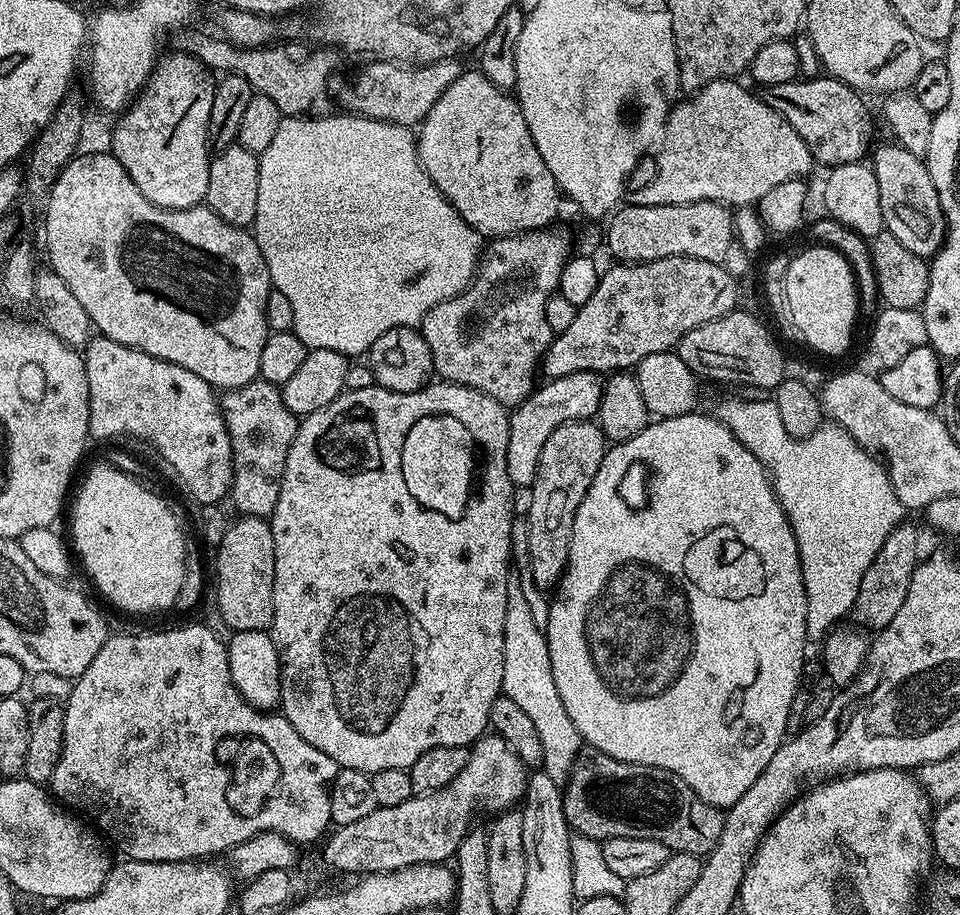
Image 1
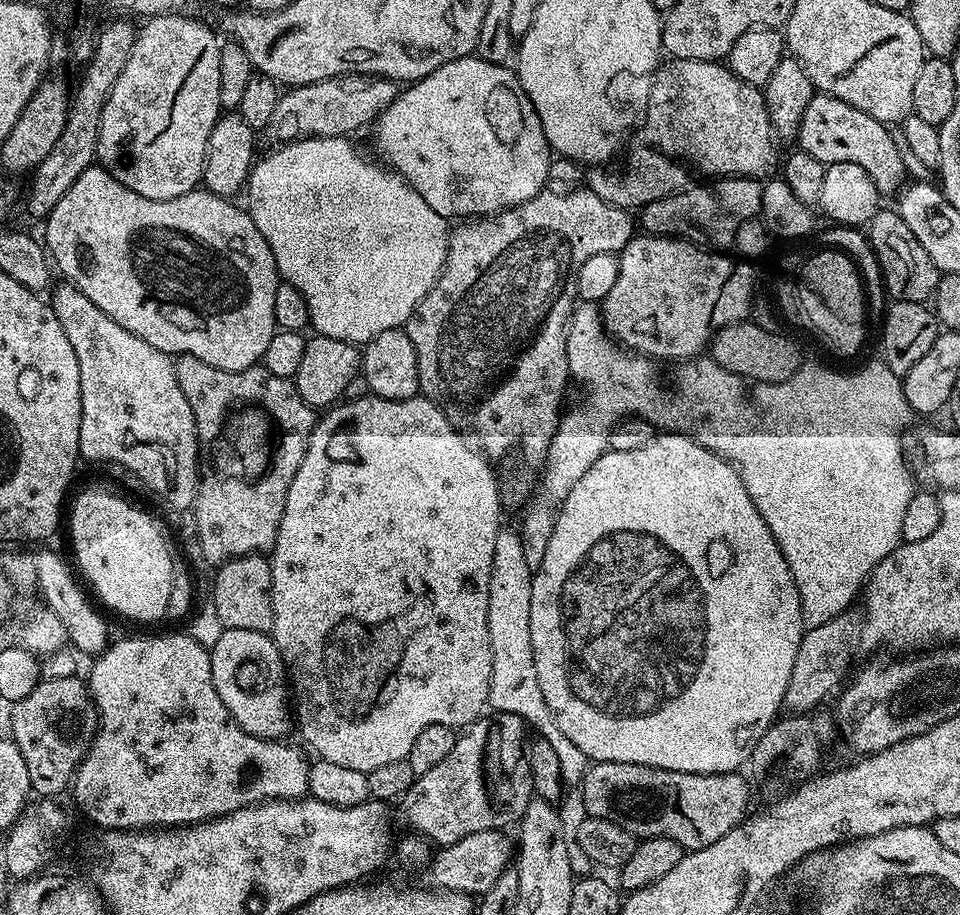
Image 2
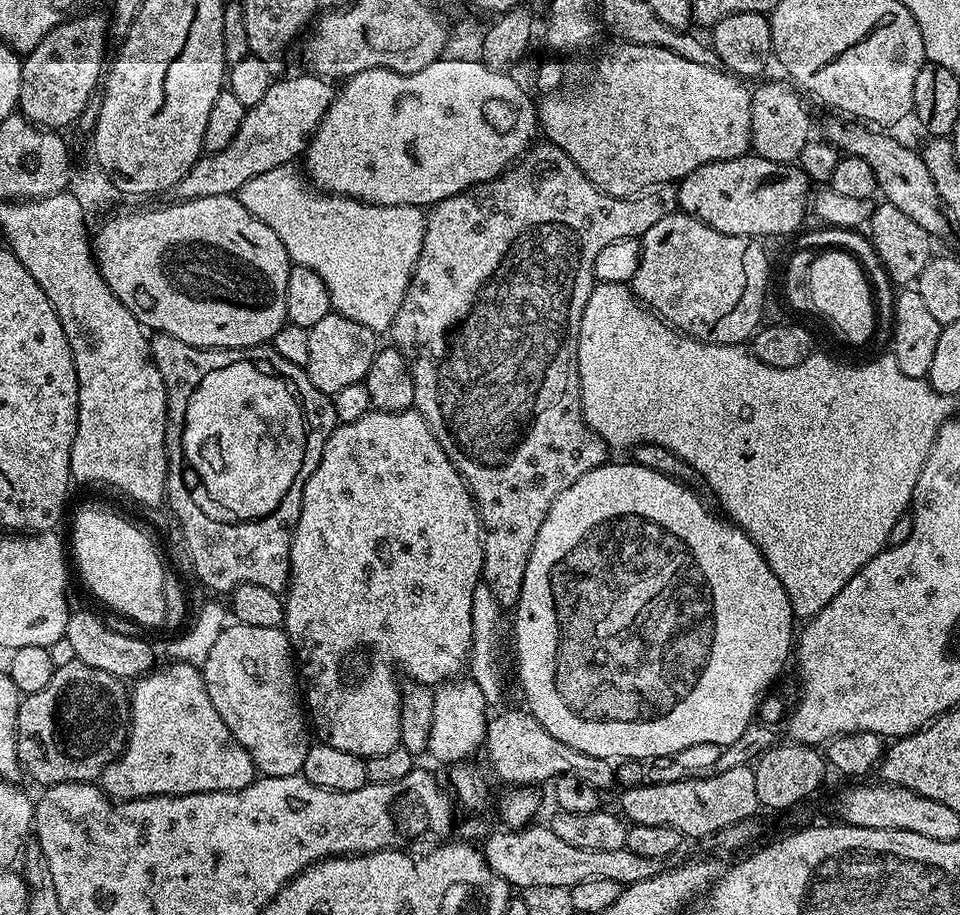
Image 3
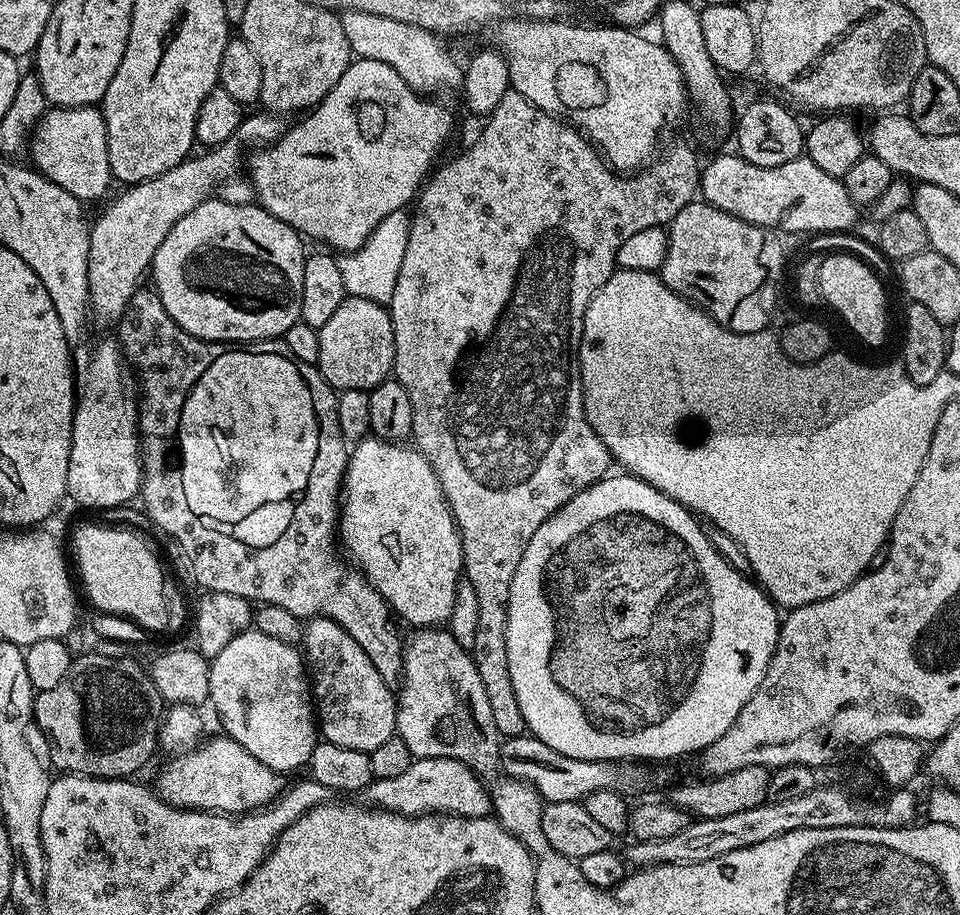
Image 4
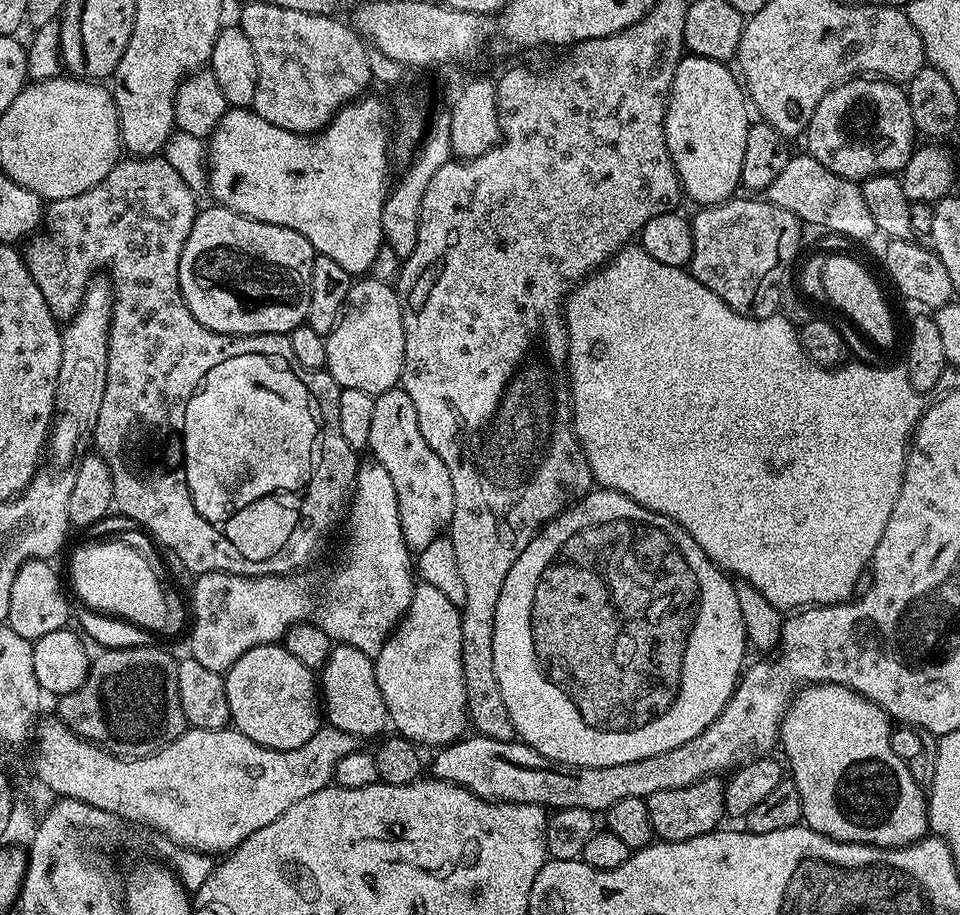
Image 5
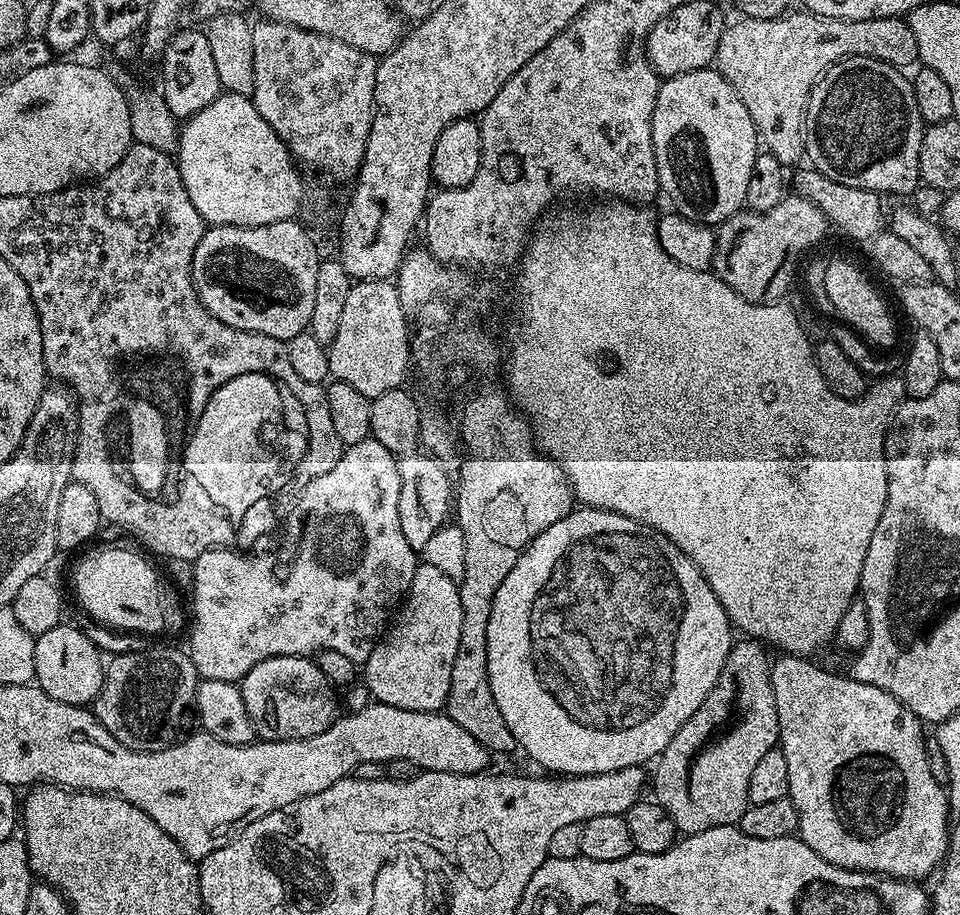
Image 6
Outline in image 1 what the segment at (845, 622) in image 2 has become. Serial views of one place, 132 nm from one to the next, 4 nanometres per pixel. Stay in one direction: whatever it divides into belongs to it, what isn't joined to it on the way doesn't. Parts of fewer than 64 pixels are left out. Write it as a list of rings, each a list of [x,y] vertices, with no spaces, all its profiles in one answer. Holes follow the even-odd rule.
[[[902,522],[882,542],[882,550],[870,562],[870,570],[862,574],[862,586],[858,586],[858,598],[854,609],[854,616],[857,616],[866,627],[871,630],[884,628],[894,614],[898,614],[902,602],[906,602],[906,590],[910,590],[912,575],[918,563],[916,556],[916,532],[908,525],[908,522]]]

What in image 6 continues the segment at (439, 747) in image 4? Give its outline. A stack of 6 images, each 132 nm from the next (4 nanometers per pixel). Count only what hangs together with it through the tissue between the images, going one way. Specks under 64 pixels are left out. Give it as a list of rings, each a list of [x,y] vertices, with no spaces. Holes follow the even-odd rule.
[[[417,563],[402,607],[395,613],[387,631],[376,641],[368,661],[362,665],[362,680],[368,686],[371,699],[386,706],[398,706],[402,710],[441,711],[447,705],[450,694],[450,670],[454,670],[458,638],[462,638],[462,598],[459,583],[446,578],[446,574],[442,574],[442,570],[437,570],[434,566]]]

